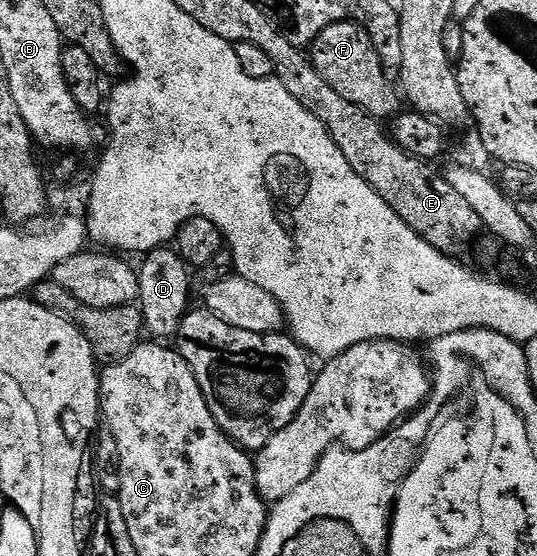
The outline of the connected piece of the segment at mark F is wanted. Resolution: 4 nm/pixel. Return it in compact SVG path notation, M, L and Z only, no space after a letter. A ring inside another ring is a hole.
M342 20L325 26L325 30L321 30L321 34L317 34L317 38L309 46L309 64L315 69L316 77L329 85L332 93L342 103L357 106L380 122L390 121L399 115L400 89L391 85L394 84L392 77L383 68L381 58L373 46L373 38L369 38L360 24Z

